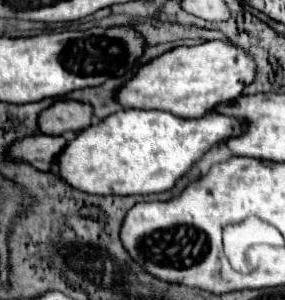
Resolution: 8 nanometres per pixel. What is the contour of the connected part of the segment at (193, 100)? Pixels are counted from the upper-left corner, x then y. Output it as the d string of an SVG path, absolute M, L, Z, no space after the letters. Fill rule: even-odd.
M207 41L195 47L175 47L173 51L143 65L139 73L119 89L117 101L135 109L171 111L173 115L189 119L203 117L213 113L217 105L241 97L243 89L255 81L255 75L257 63L253 55L231 43Z

